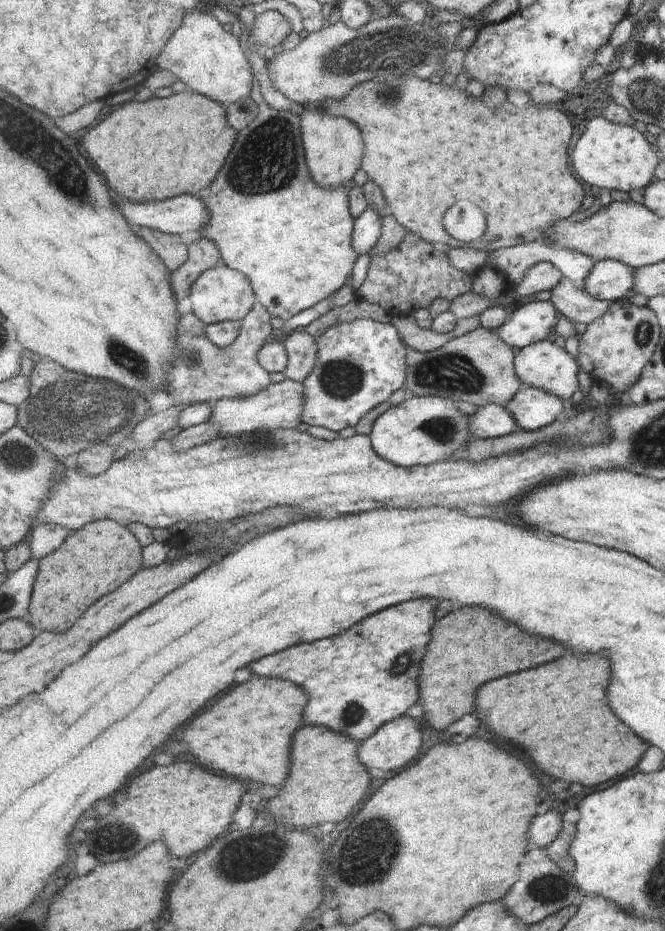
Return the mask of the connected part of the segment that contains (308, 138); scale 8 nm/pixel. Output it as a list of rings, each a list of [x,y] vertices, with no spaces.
[[[319,105],[307,106],[300,117],[306,160],[309,172],[313,172],[313,180],[321,188],[345,187],[364,163],[364,133],[352,120],[333,116]]]

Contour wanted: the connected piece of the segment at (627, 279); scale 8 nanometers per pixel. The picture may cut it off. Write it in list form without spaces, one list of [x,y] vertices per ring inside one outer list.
[[[604,260],[596,263],[591,274],[579,285],[599,300],[615,302],[627,299],[635,283],[636,269],[621,261]]]

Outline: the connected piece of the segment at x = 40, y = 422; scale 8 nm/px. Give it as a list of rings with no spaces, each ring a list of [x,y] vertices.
[[[41,360],[35,364],[35,370],[30,375],[31,389],[30,395],[21,406],[17,408],[18,424],[29,436],[33,436],[41,446],[45,446],[57,458],[70,461],[76,454],[87,450],[95,445],[108,444],[114,449],[125,446],[127,439],[133,430],[146,418],[155,414],[150,414],[149,399],[141,392],[123,388],[111,380],[99,380],[91,378],[85,374],[77,374],[75,370],[65,370],[53,360]]]

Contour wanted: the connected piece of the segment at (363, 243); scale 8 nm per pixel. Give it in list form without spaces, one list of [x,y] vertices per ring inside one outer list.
[[[368,208],[361,218],[355,221],[353,232],[353,248],[357,254],[369,254],[381,238],[383,221],[379,212]]]

